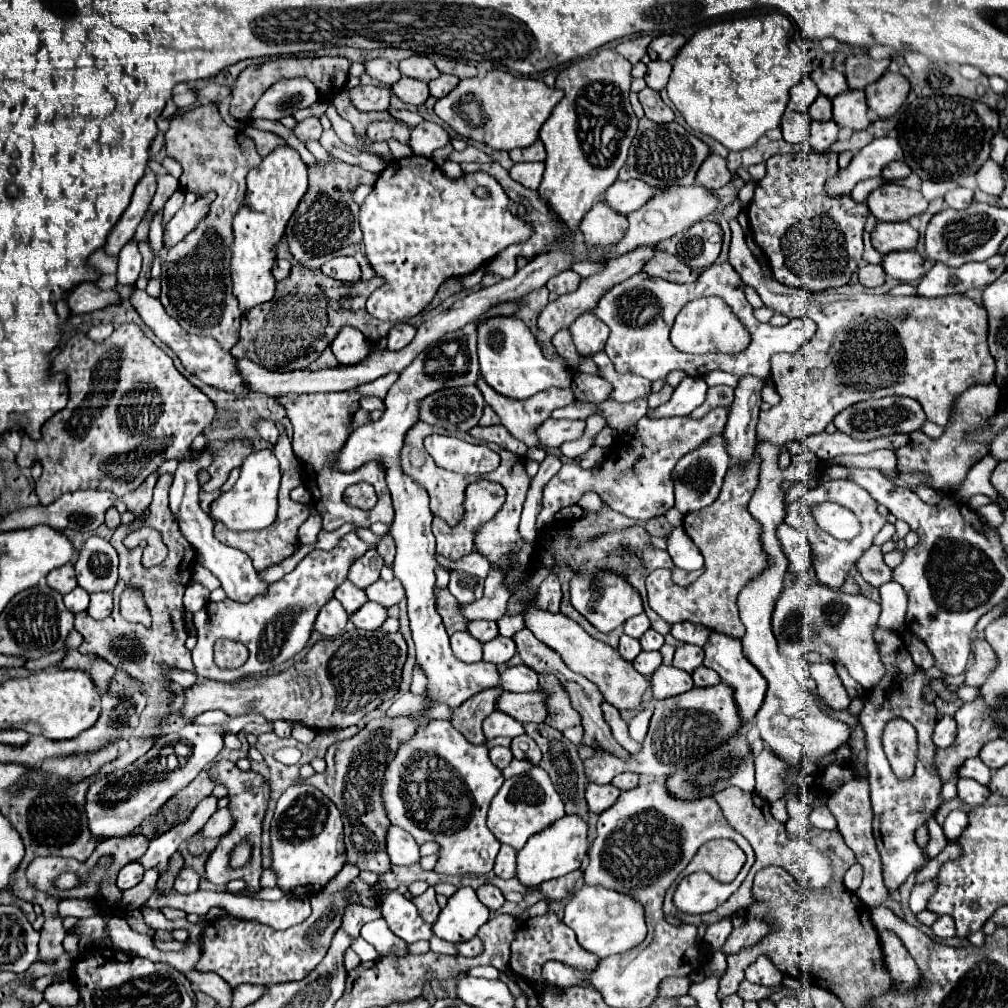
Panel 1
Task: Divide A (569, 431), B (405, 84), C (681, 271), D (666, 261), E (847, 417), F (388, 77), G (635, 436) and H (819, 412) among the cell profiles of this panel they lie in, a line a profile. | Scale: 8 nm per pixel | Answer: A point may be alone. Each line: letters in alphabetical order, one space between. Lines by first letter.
A
B
C D
E
F
G
H

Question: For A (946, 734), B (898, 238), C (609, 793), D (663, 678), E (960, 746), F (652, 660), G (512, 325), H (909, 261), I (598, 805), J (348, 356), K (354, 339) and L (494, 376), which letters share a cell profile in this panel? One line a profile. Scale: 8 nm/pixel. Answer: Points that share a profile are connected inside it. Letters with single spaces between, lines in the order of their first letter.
A
B
C I
D
E
F
G L
H
J K

